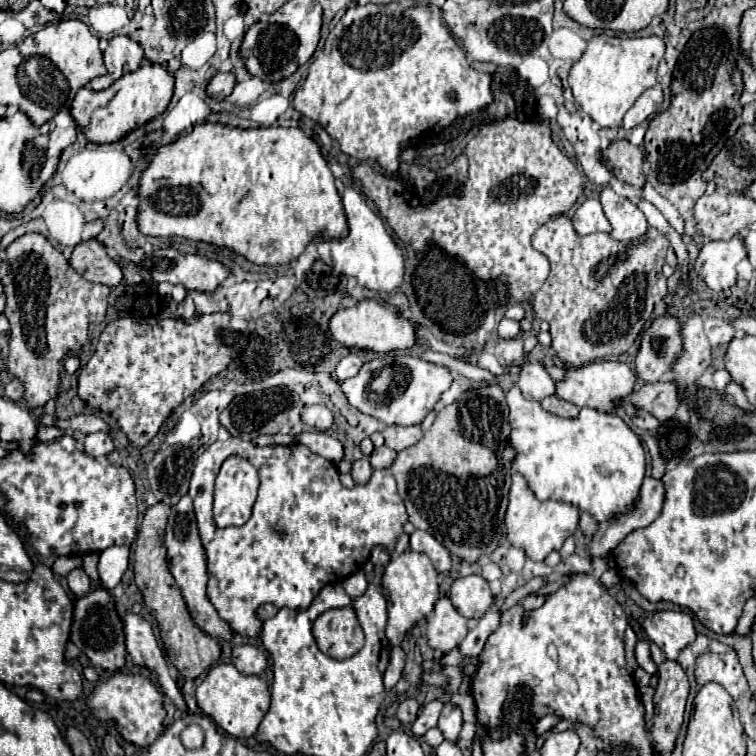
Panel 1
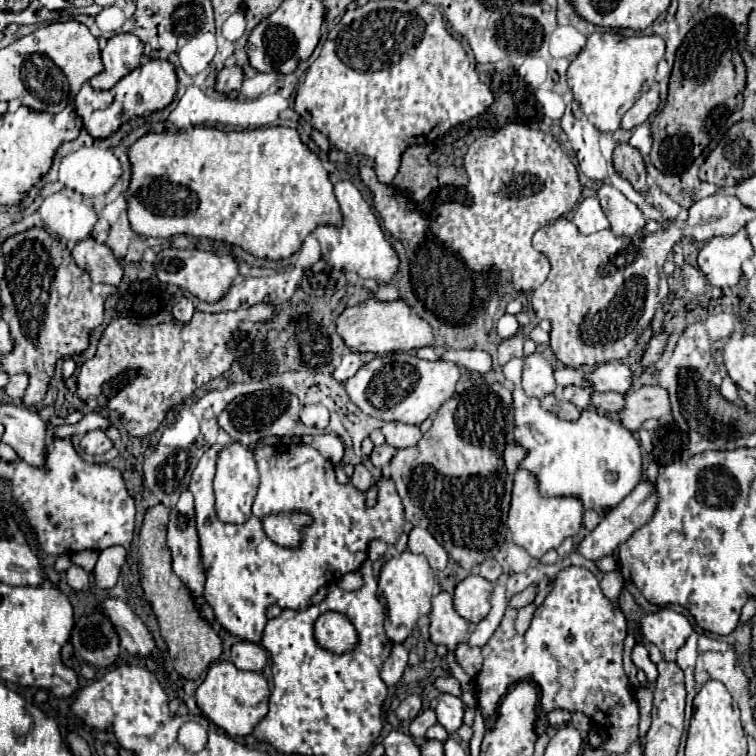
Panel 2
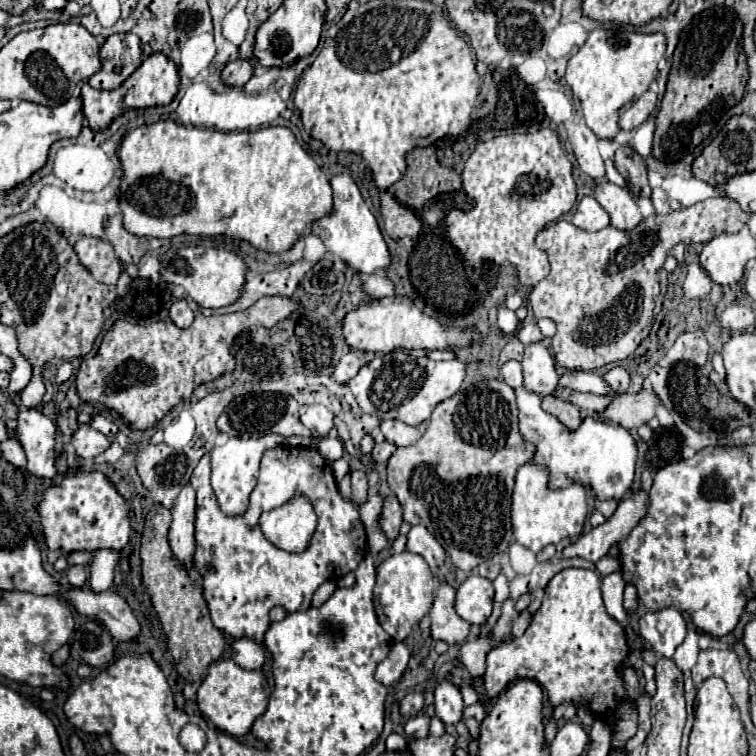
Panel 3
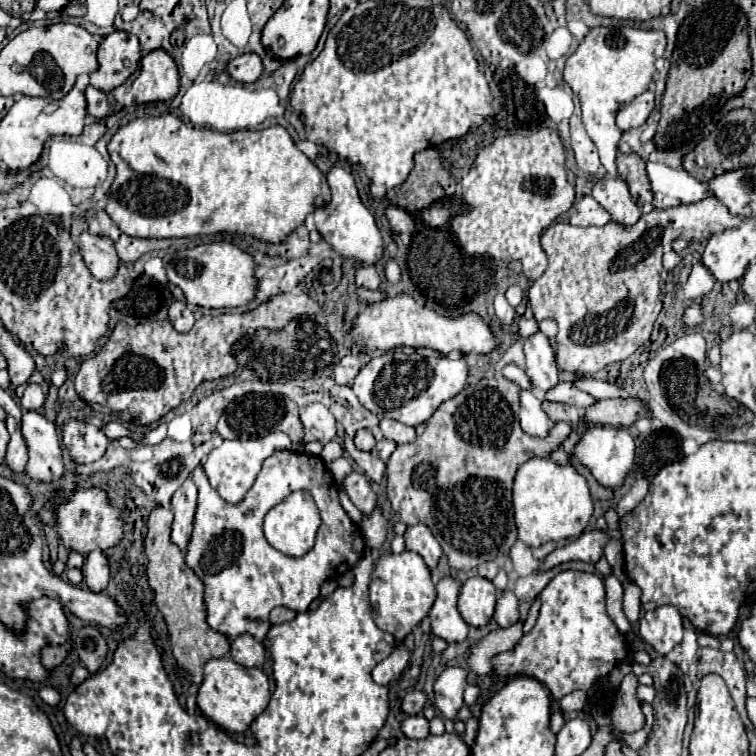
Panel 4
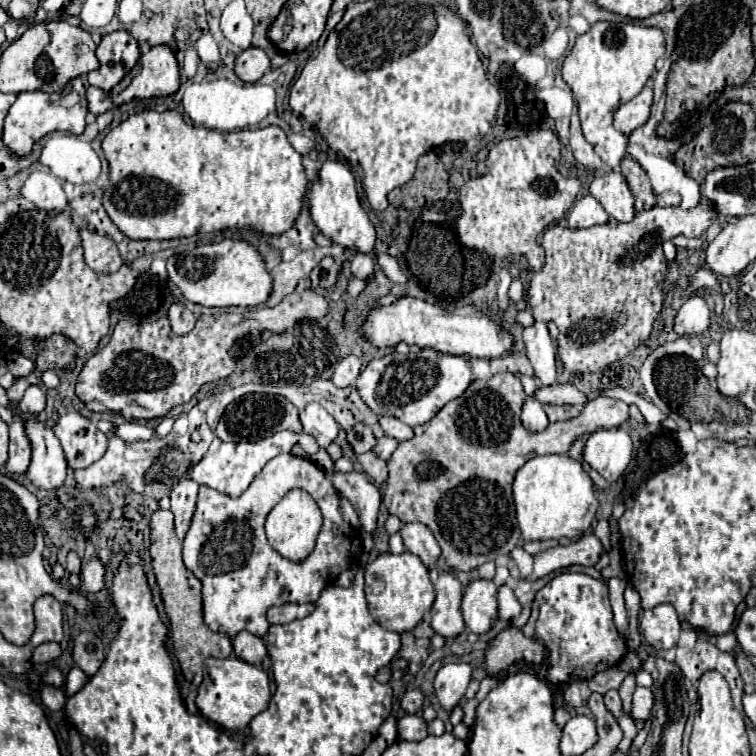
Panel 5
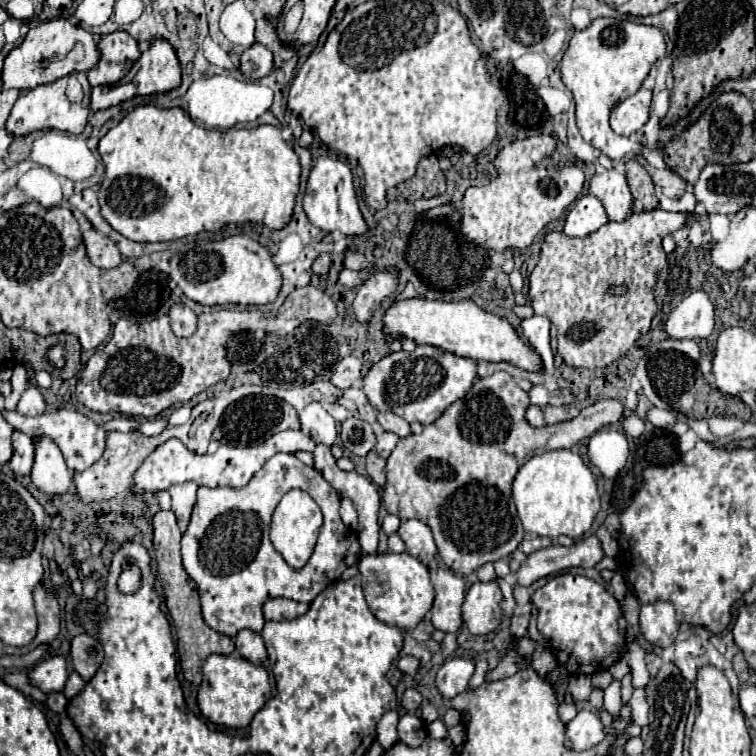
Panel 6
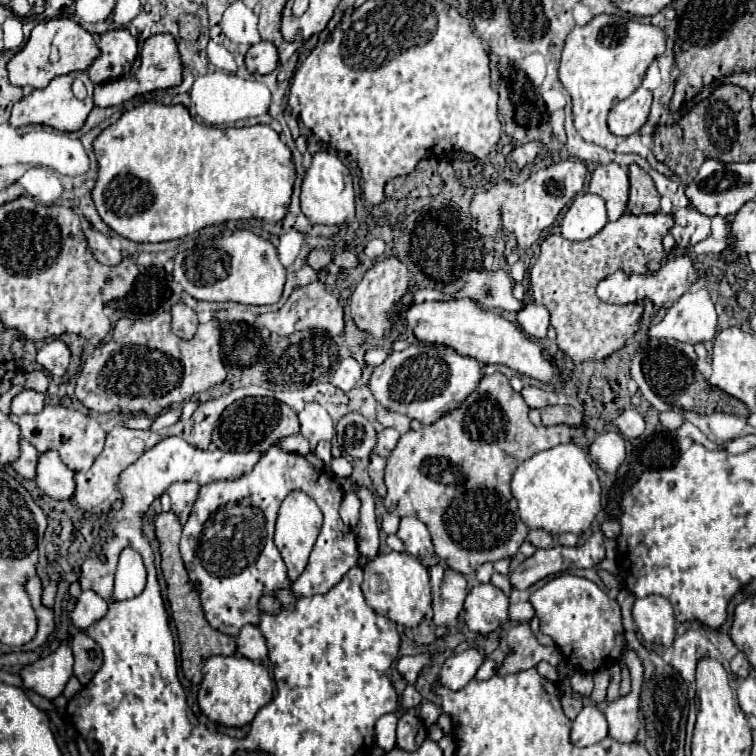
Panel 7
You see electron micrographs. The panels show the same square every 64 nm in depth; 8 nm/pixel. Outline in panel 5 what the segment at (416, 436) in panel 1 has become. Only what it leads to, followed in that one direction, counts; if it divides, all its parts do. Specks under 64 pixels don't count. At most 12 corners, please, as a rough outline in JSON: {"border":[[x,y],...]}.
{"border":[[382,416],[380,426],[398,442],[414,436],[408,424]]}

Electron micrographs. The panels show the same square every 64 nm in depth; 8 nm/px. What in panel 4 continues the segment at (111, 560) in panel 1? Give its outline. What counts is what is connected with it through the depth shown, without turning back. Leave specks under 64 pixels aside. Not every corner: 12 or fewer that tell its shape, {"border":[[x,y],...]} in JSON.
{"border":[[92,550],[84,562],[86,586],[102,592],[110,570],[102,550]]}

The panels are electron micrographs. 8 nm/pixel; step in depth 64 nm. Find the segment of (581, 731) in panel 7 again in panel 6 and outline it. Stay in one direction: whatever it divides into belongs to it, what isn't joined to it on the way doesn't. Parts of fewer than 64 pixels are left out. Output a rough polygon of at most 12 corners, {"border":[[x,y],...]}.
{"border":[[594,710],[566,724],[566,746],[580,752],[604,740]]}

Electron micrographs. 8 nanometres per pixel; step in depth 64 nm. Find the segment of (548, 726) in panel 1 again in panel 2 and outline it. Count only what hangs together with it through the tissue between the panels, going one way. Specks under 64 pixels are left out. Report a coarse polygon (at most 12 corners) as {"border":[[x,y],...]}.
{"border":[[552,710],[548,714],[550,726],[566,724],[572,718],[568,710]]}

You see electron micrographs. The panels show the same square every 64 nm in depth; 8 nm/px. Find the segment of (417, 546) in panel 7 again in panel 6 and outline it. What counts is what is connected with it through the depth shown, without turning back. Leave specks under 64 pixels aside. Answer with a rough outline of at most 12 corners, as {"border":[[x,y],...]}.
{"border":[[404,520],[398,534],[406,552],[424,564],[438,554],[432,532],[420,520]]}

